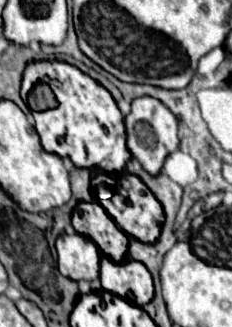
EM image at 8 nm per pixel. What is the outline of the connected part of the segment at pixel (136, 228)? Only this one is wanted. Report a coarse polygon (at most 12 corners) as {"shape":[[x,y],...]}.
{"shape":[[98,171],[92,197],[126,235],[160,237],[164,209],[136,175]]}

